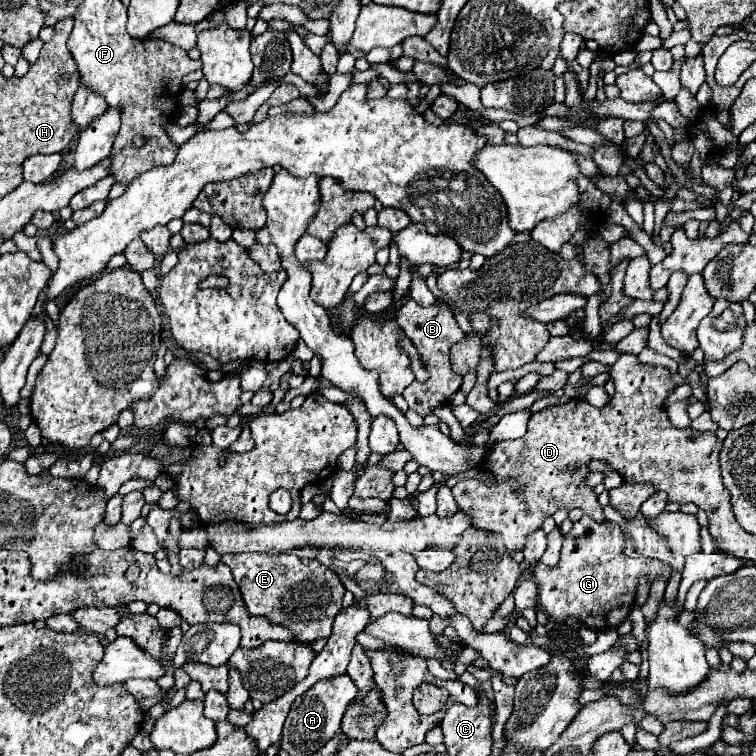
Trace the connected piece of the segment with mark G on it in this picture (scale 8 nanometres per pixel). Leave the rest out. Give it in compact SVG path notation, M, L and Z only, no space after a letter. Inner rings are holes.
M583 516L573 524L565 536L561 560L555 568L537 564L533 574L539 584L539 606L551 620L563 622L573 616L593 630L617 628L631 612L639 576L669 578L671 566L651 558L629 558L623 552L623 532L613 522L597 524L593 518Z

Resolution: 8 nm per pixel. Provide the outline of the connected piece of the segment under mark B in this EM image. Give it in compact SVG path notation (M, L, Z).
M407 298L405 304L399 308L397 312L397 324L401 326L401 330L407 334L407 338L413 342L413 346L417 348L417 354L423 362L423 368L429 372L429 378L425 382L411 382L405 392L403 398L407 400L409 408L415 412L423 412L423 416L431 414L437 406L445 406L449 404L449 398L461 388L463 376L453 372L451 368L451 360L449 360L449 348L461 340L465 340L463 330L457 326L455 316L451 314L451 310L439 302L435 302L429 308L421 308L413 298Z

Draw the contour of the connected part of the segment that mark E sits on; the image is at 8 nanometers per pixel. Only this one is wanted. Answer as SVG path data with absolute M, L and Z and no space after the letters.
M245 552L225 554L221 562L231 568L233 578L243 594L245 606L253 616L265 616L269 622L289 628L295 640L311 644L319 638L331 636L331 626L341 610L345 588L337 574L317 560L299 558L295 554L267 554Z

